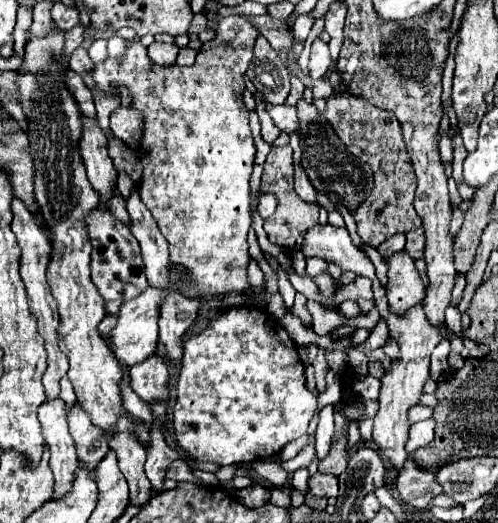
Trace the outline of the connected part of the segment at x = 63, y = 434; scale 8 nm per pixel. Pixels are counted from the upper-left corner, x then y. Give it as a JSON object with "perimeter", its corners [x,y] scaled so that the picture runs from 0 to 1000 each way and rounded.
{"perimeter":[[[122,763],[90,767],[78,778],[82,828],[90,836],[90,851],[98,855],[102,901],[110,908],[106,946],[102,954],[131,950],[147,931],[147,904],[155,897],[155,866],[147,839],[139,836],[131,774]]]}

